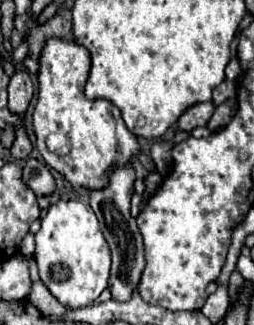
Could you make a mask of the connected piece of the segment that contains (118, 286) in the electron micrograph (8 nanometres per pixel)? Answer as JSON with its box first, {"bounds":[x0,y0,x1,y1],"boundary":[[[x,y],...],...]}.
{"bounds":[90,162,144,302],"boundary":[[[128,162],[128,164],[112,170],[108,184],[104,188],[90,192],[90,206],[92,206],[94,214],[98,216],[104,238],[108,240],[110,250],[112,250],[112,274],[110,274],[112,298],[120,300],[120,302],[124,302],[132,296],[132,290],[138,288],[140,274],[144,270],[142,236],[138,232],[136,220],[130,216],[130,198],[134,194],[134,180],[136,180],[136,172],[134,172],[134,166]]]}

